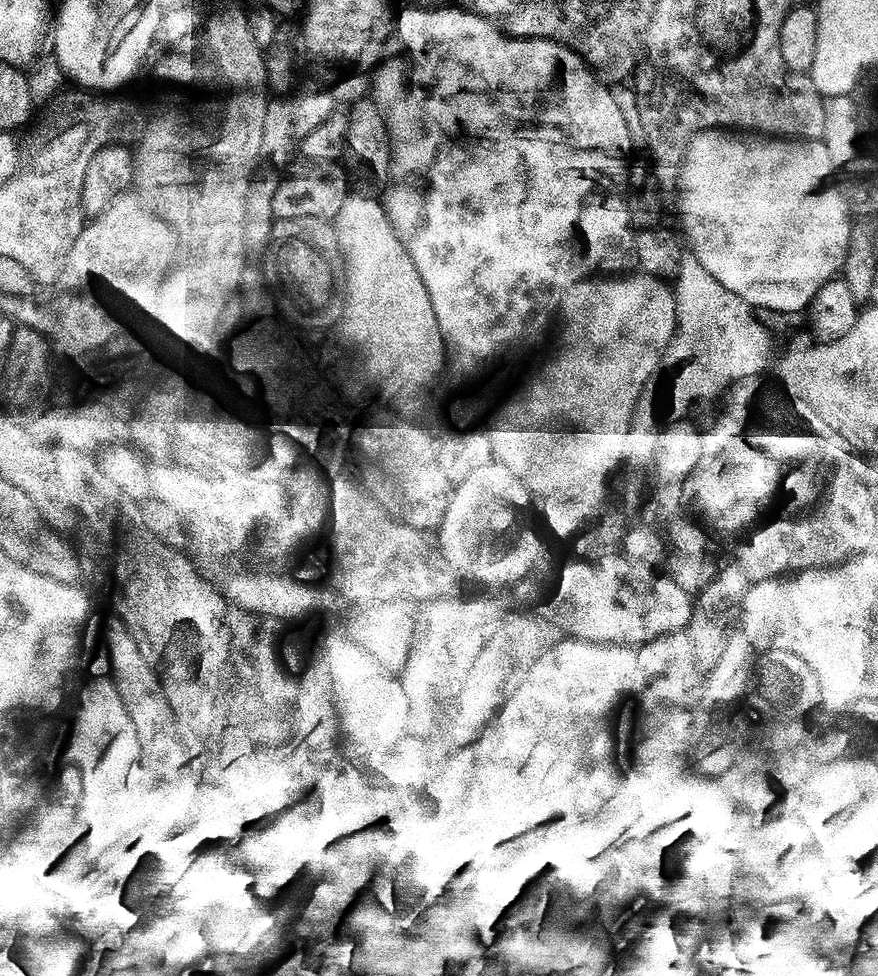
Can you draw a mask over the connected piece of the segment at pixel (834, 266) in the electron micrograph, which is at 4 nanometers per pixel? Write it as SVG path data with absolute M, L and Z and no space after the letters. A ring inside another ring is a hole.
M708 128L704 132L699 132L688 143L688 149L685 150L680 162L680 172L742 172L742 238L689 238L686 244L692 255L698 258L698 262L715 280L722 282L722 286L726 286L726 290L738 294L738 298L742 298L747 304L752 305L753 309L769 308L772 311L804 312L814 298L814 294L818 294L821 286L841 271L848 245L848 234L852 229L853 221L848 220L850 209L843 191L839 187L827 188L824 185L831 176L833 179L834 169L830 156L826 154L823 139L810 140L810 146L808 146L808 140L799 138L777 138L763 134L749 134L743 130Z

